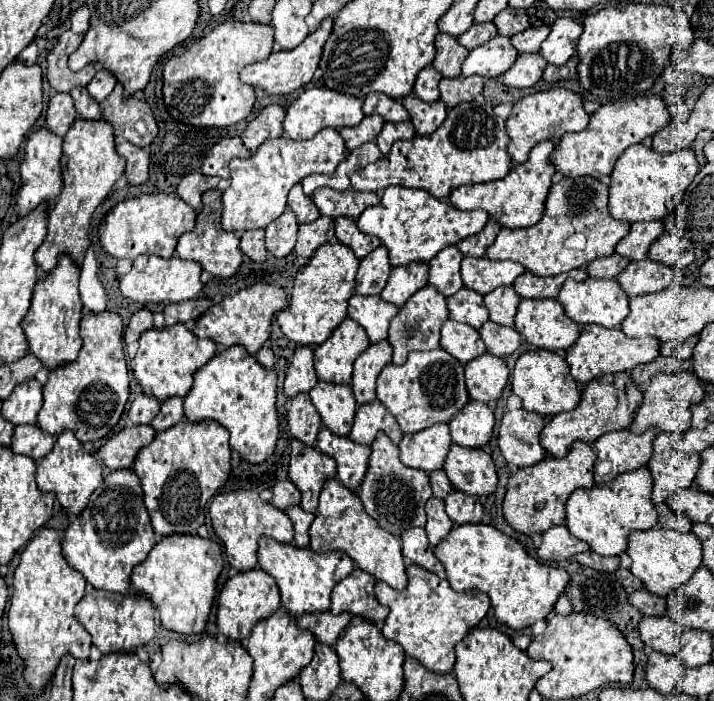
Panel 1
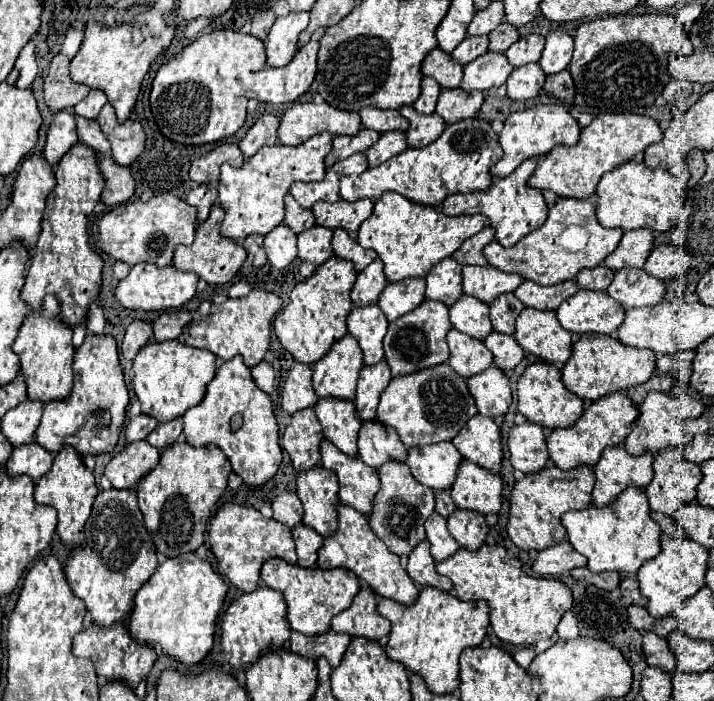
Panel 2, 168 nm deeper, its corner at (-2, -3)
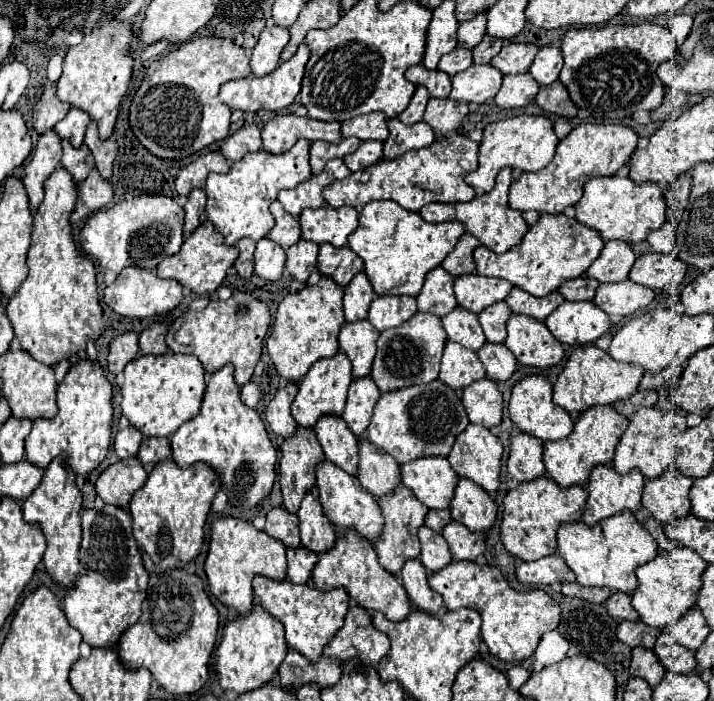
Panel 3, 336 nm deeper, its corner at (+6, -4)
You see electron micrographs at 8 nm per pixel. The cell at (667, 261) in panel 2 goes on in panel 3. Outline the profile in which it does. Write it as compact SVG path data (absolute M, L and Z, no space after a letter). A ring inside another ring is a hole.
M646 253L636 259L630 269L630 279L650 289L674 289L684 281L686 263L674 255Z

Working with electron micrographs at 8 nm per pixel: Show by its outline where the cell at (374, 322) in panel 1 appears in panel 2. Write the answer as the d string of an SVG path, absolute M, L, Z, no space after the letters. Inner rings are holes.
M378 304L354 308L348 316L348 332L360 342L364 364L376 364L384 358L382 338L386 336L388 320Z

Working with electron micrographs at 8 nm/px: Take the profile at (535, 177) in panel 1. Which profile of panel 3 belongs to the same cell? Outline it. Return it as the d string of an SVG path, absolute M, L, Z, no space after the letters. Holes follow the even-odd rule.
M502 169L502 173L498 175L496 185L494 185L492 191L482 193L482 195L474 197L468 203L456 203L456 205L454 203L430 203L430 205L422 207L418 213L428 223L444 223L444 221L454 221L456 219L464 225L466 233L474 235L482 245L486 245L494 253L506 253L508 249L516 247L528 231L528 225L522 219L522 213L514 213L506 205L510 183L512 183L512 169Z

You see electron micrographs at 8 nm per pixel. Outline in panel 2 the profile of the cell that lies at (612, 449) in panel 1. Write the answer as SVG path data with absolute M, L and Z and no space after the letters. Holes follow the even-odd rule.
M622 444L606 448L594 466L594 504L600 508L610 504L626 486L648 486L652 480L652 460L650 452L632 456Z

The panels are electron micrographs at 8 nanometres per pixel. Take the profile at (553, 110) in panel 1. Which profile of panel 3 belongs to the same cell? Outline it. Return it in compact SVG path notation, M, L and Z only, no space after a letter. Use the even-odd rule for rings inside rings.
M518 115L518 117L506 119L506 121L490 123L484 129L484 137L480 141L478 169L466 177L466 183L474 189L490 191L494 187L496 175L504 167L518 169L524 173L538 171L538 169L546 167L548 161L552 161L556 145L558 145L558 137L554 135L552 123L550 123L550 119L546 119L542 115Z

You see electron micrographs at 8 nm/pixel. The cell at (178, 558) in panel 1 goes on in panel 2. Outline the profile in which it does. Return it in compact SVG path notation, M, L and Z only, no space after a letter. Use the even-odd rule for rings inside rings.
M186 552L176 558L166 558L164 562L158 564L152 578L138 590L136 600L134 600L134 610L128 620L128 630L132 632L132 636L138 642L152 644L152 646L160 644L164 654L168 654L184 664L196 664L196 662L204 660L204 656L212 650L216 618L224 604L226 592L228 592L228 586L226 586L224 578L214 570L214 566L208 560L198 558L194 552Z

